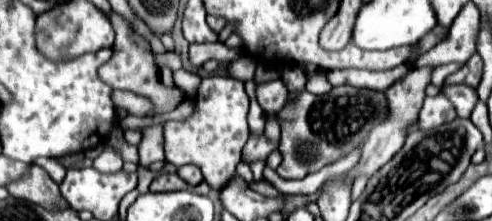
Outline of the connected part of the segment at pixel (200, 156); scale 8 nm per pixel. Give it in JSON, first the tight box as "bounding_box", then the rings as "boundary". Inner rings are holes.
{"bounding_box":[164,75,250,191],"boundary":[[[222,75],[202,79],[194,101],[194,113],[184,121],[164,123],[166,161],[172,165],[198,165],[202,169],[204,181],[218,191],[224,183],[228,183],[232,171],[236,171],[236,165],[242,159],[242,149],[250,137],[246,123],[248,105],[250,97],[242,81]]]}

